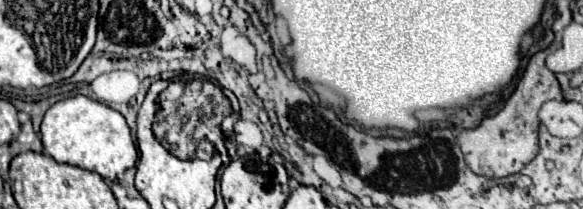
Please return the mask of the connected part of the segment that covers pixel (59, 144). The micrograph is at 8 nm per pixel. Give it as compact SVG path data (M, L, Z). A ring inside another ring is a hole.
M80 94L60 100L48 108L40 126L40 138L44 152L56 162L96 172L106 180L114 180L124 174L138 160L138 152L124 116L102 102Z

